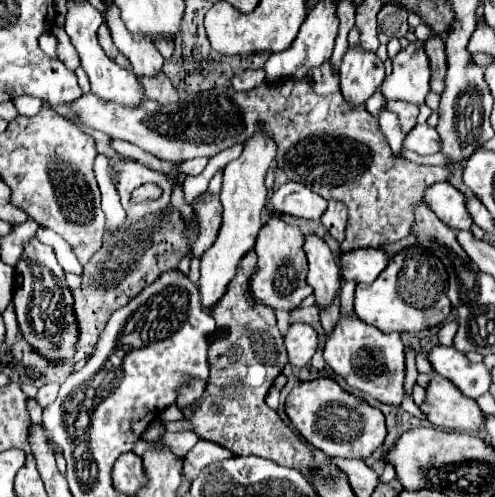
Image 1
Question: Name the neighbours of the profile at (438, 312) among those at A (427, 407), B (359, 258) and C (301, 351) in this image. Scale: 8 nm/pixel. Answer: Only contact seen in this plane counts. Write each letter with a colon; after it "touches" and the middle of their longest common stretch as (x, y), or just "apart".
A: apart
B: touches (378, 274)
C: apart

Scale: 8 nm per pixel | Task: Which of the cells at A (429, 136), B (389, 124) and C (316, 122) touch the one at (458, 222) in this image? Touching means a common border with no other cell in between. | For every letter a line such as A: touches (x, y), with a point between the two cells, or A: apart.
A: apart
B: apart
C: touches (431, 185)

